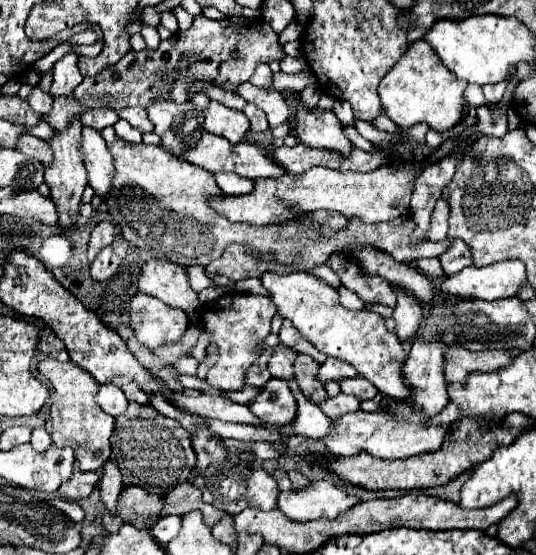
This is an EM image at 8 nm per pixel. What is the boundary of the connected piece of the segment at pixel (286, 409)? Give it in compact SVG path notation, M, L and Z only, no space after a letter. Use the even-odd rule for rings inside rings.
M272 378L262 392L246 404L252 414L260 420L260 426L274 430L290 424L296 414L296 400L286 382Z

